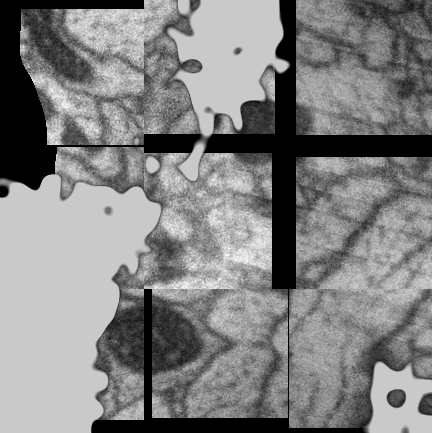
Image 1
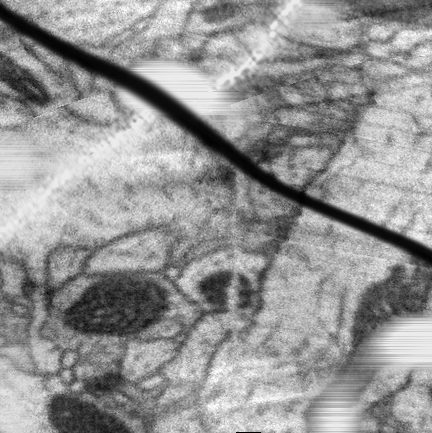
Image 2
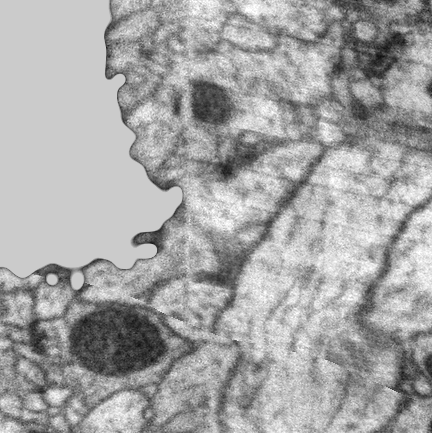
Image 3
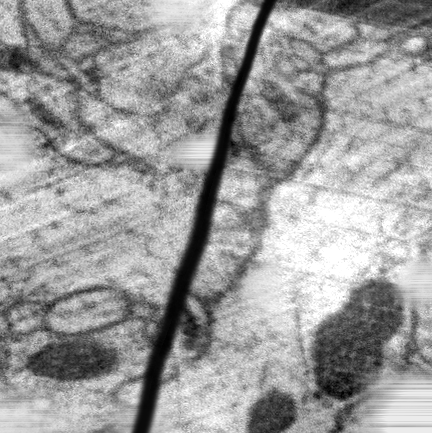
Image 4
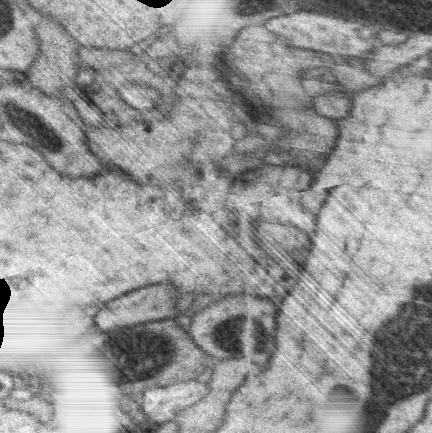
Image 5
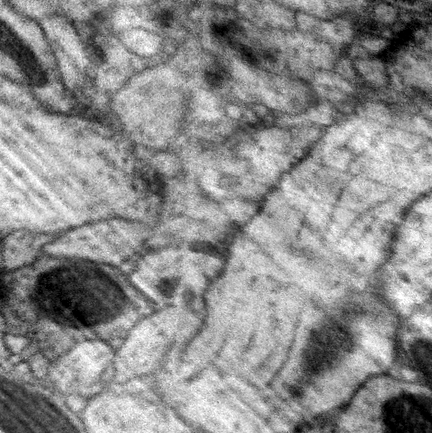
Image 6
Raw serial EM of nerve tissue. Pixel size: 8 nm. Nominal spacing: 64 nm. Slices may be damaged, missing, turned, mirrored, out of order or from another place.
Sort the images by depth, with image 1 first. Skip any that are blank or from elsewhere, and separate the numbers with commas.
1, 3, 6, 2, 5, 4

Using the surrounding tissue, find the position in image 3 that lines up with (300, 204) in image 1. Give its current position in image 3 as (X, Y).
(240, 167)

